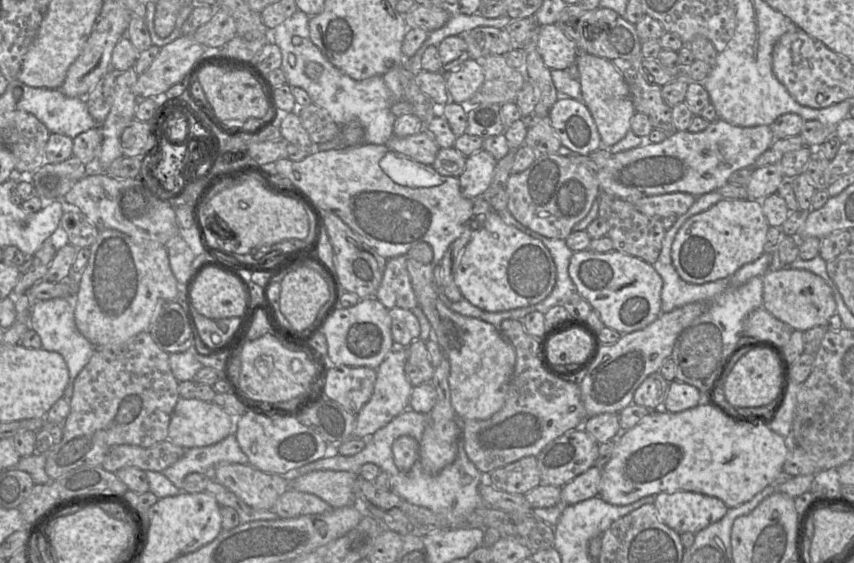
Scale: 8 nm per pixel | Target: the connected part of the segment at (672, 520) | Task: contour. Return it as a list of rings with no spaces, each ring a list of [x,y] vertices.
[[[688,491],[659,493],[653,504],[661,521],[678,534],[696,534],[722,519],[729,510],[716,497]]]

